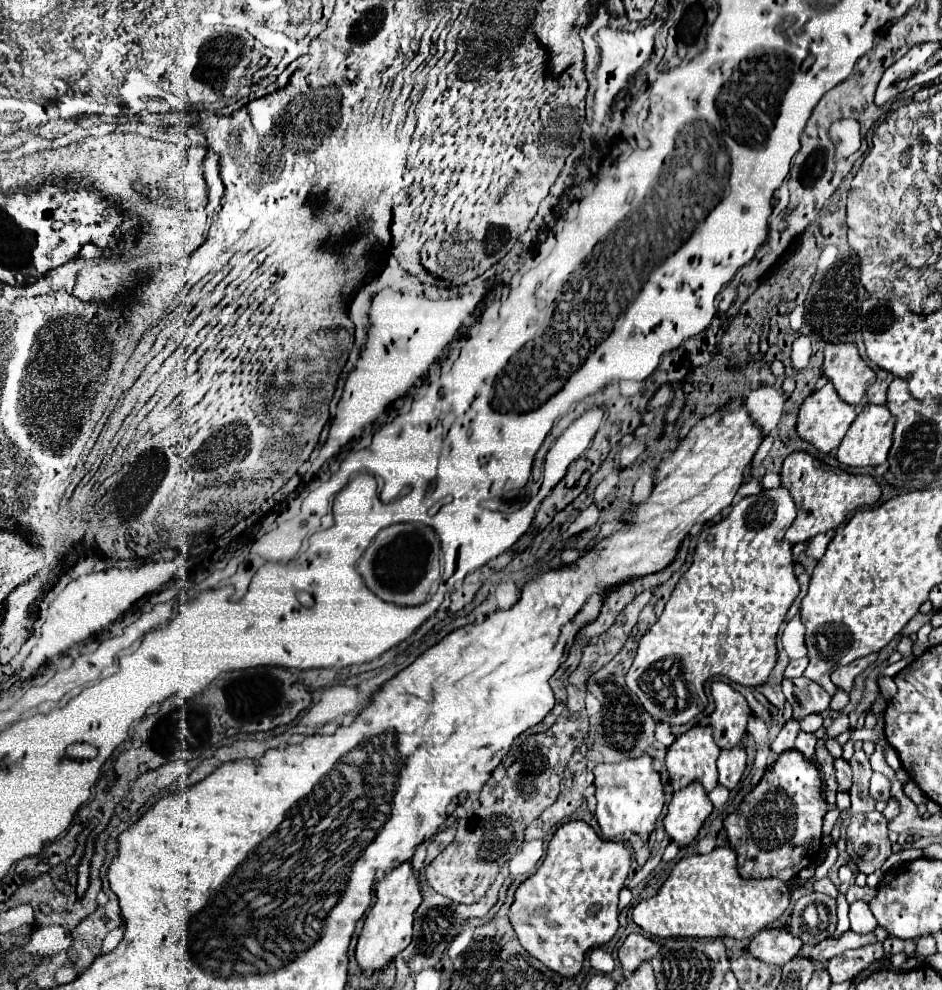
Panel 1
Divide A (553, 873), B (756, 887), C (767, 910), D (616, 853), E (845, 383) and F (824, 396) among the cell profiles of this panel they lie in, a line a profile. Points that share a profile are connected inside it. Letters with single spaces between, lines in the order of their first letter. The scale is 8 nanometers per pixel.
A D
B C
E
F

